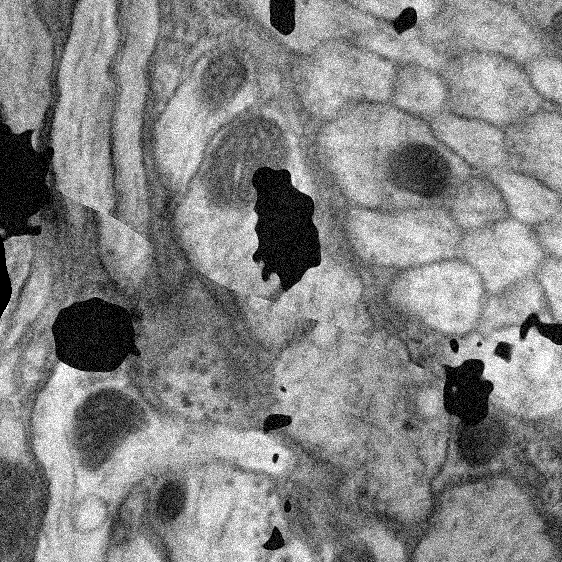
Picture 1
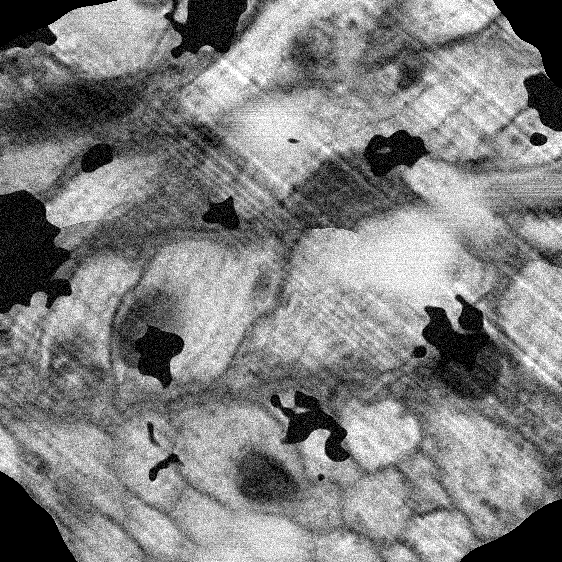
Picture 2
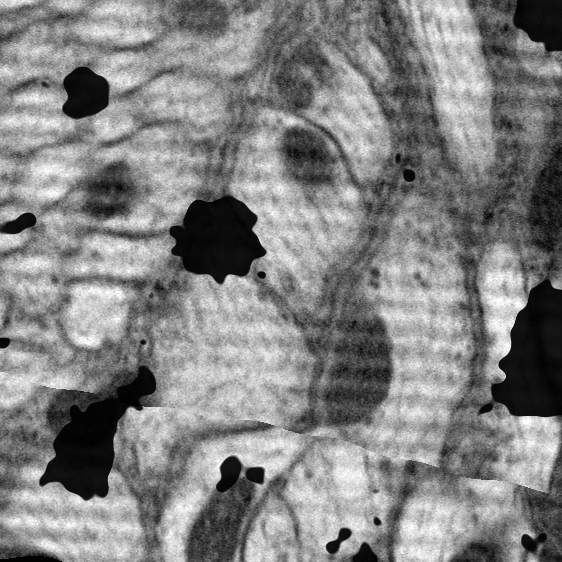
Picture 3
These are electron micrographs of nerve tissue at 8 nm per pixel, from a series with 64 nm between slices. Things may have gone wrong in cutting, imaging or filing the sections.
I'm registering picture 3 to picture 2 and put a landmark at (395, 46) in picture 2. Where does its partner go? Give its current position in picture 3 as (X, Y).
(422, 477)

